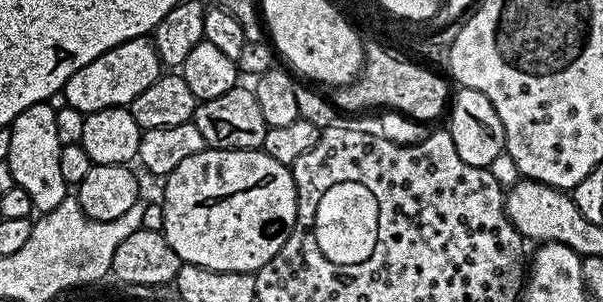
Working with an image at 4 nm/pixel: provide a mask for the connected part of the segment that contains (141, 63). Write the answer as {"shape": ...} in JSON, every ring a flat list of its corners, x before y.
{"shape":[[139,36,136,40,121,42,110,48,105,54,93,58,89,66,81,66,77,74,67,79,67,85,61,93,66,107,75,108,84,114,114,108,129,106,141,90,153,86,153,82,161,74,159,55,154,43,147,36]]}

